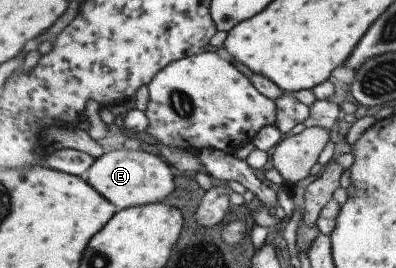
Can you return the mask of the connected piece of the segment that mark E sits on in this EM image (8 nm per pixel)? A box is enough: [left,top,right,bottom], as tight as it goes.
[87,149,173,211]

